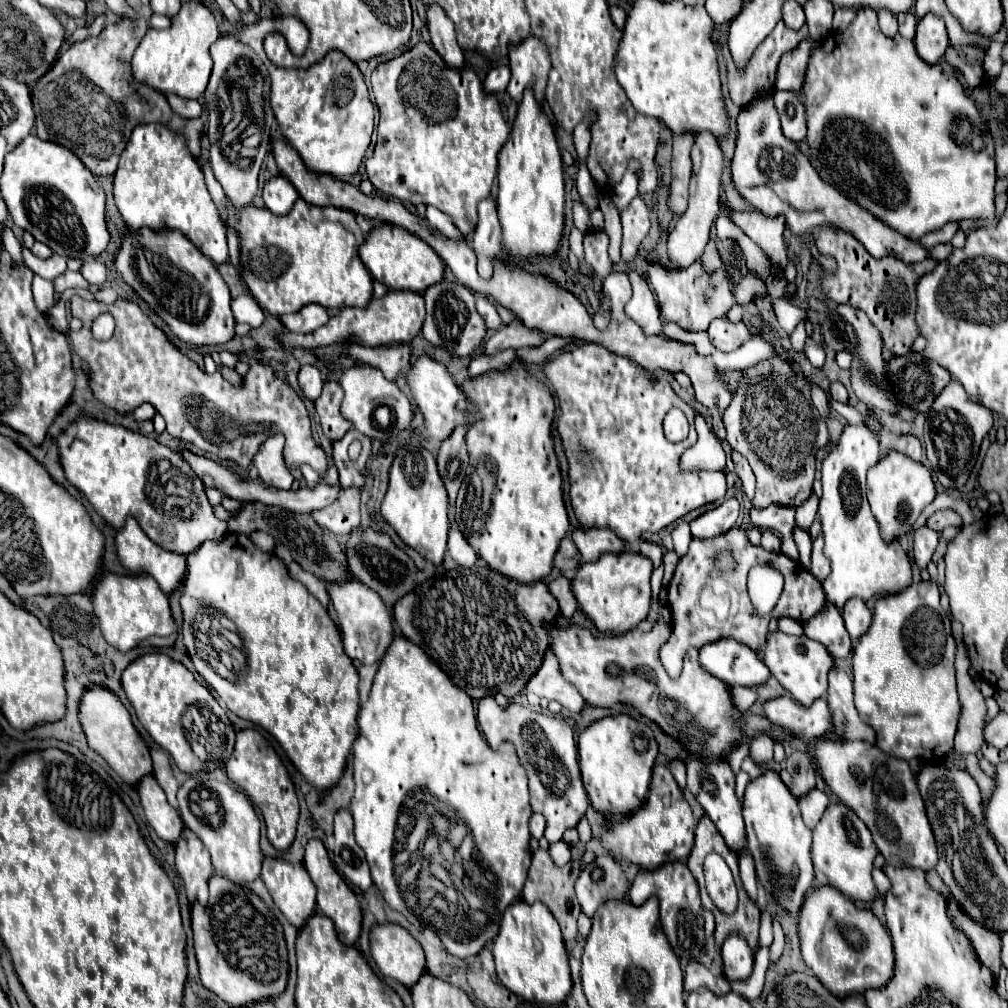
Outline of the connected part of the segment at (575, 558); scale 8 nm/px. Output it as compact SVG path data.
M566 536L566 538L560 542L560 548L558 548L556 556L554 556L554 566L556 566L558 570L572 570L572 568L576 568L578 562L580 562L580 554L578 554L572 538Z

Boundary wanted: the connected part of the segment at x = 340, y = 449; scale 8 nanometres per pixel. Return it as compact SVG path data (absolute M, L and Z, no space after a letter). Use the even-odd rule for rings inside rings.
M354 428L342 440L334 442L334 464L340 472L342 486L358 486L358 488L364 486L364 470L366 470L368 456L370 456L370 438L356 432ZM354 440L358 440L362 444L362 452L360 452L358 460L350 460L350 456L348 456L348 446Z

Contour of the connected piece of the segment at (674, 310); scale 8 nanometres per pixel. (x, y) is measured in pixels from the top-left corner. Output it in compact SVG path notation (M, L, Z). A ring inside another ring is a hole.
M734 258L730 266L724 266L722 270L716 270L712 274L708 274L706 270L702 270L702 262L694 262L686 268L678 268L674 270L674 266L664 266L660 262L652 262L652 260L646 260L646 278L654 278L654 286L652 290L656 292L656 298L660 302L660 308L662 308L662 316L668 320L668 322L676 322L680 324L680 328L684 330L694 330L694 332L700 332L700 330L708 330L710 322L712 322L712 310L710 310L710 304L712 302L712 290L714 288L726 288L726 272L740 272L740 260ZM658 288L662 290L672 290L672 292L658 292Z

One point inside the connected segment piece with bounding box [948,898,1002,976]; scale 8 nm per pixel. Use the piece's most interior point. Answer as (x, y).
(987, 944)

